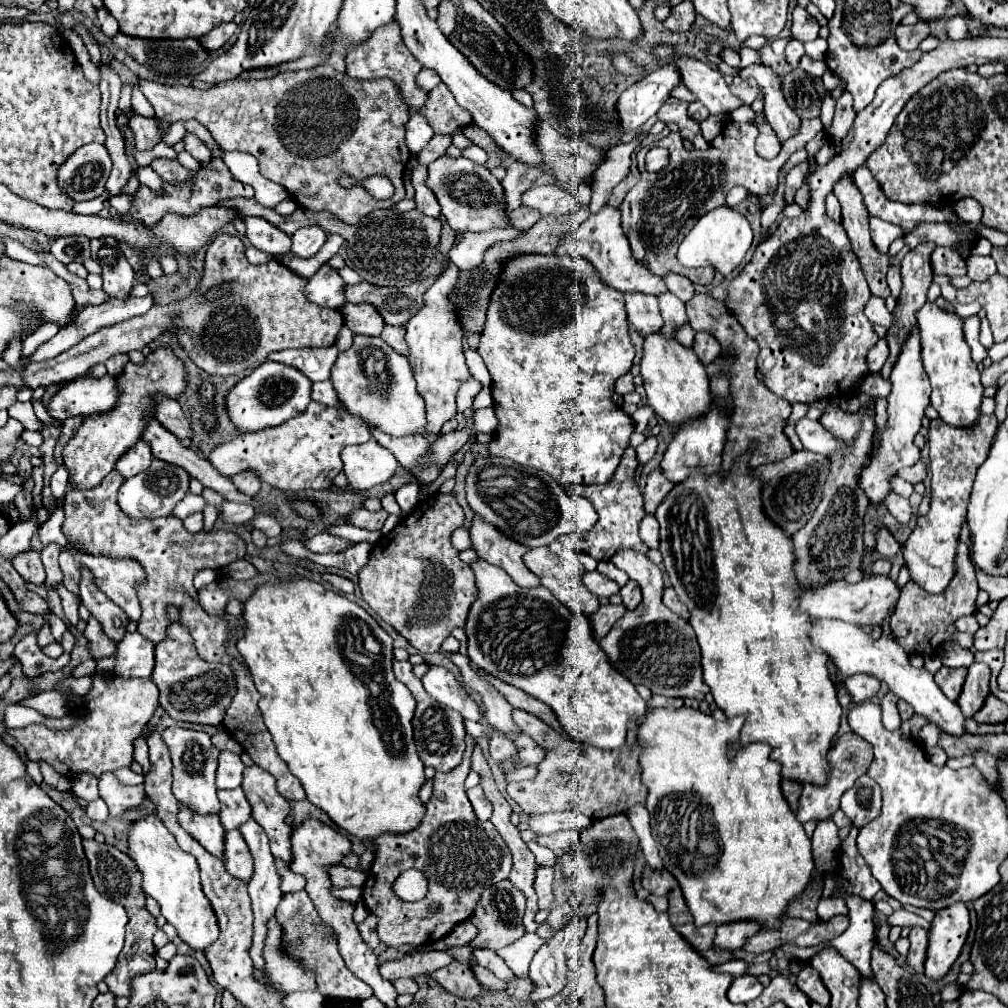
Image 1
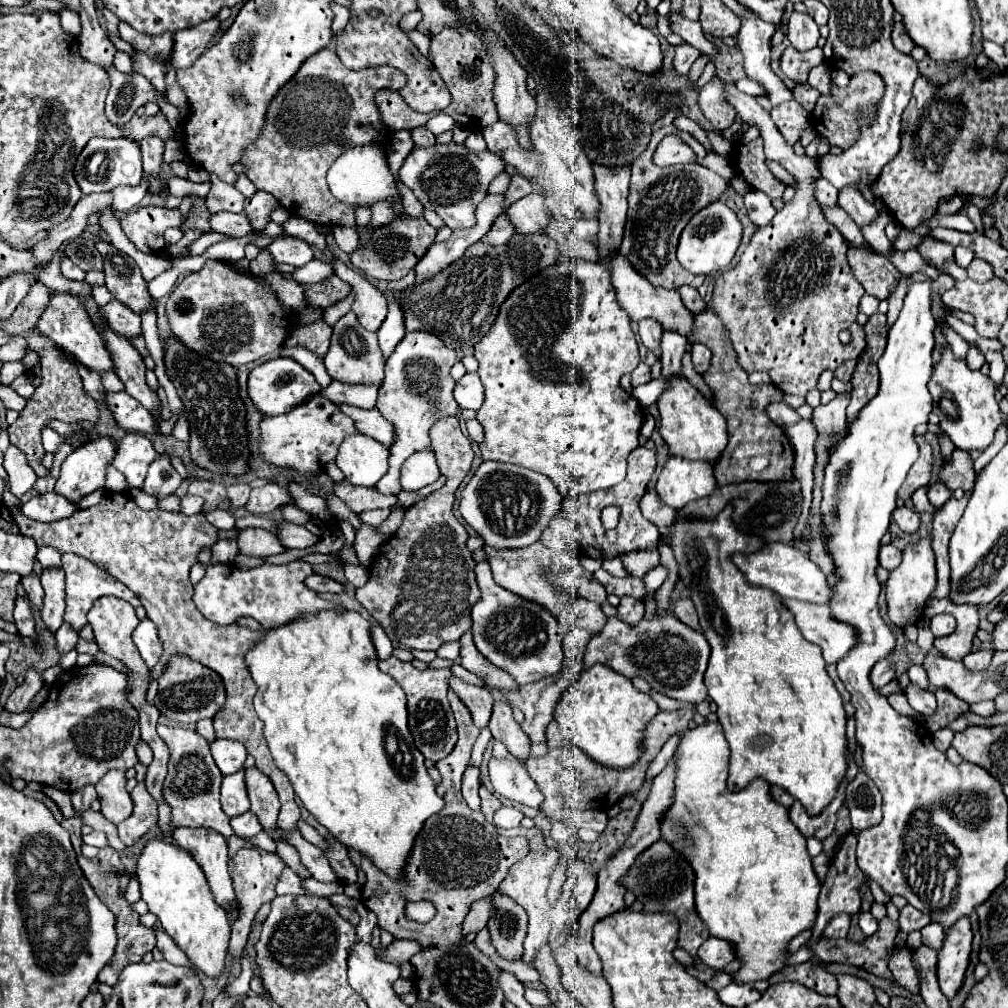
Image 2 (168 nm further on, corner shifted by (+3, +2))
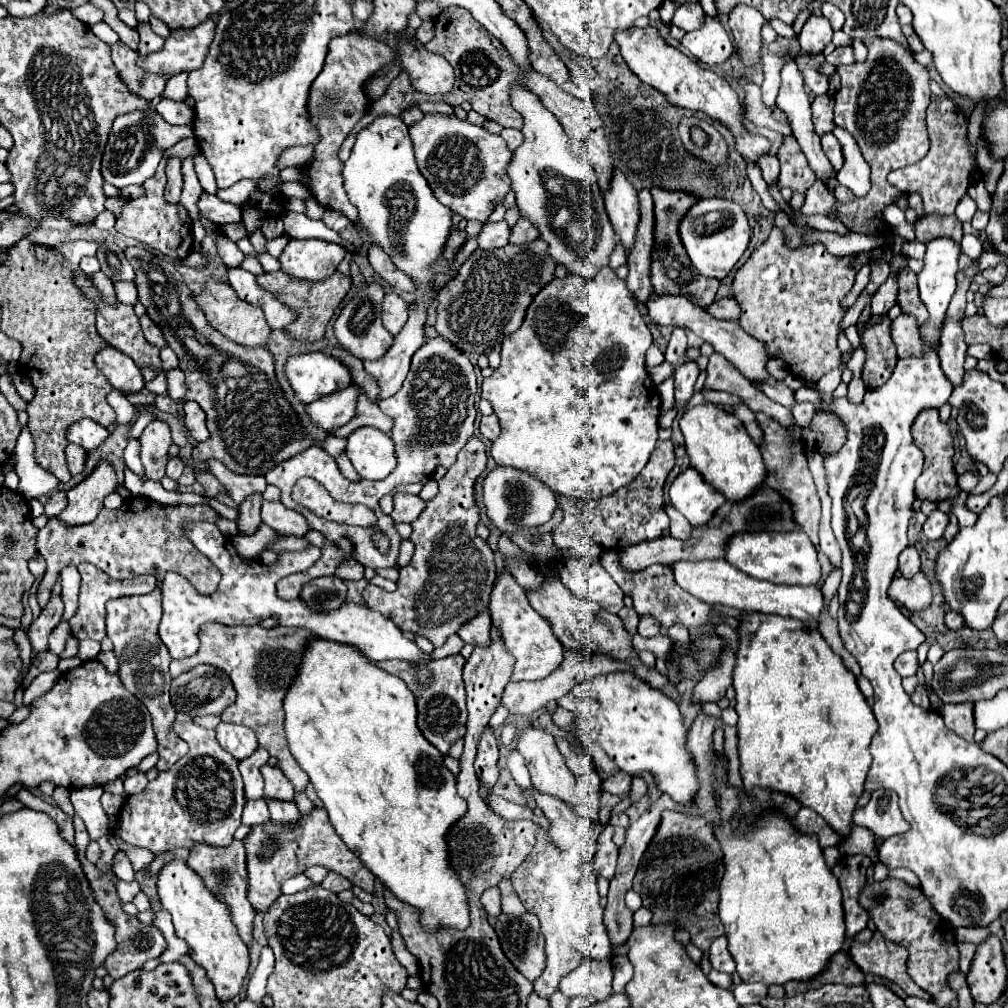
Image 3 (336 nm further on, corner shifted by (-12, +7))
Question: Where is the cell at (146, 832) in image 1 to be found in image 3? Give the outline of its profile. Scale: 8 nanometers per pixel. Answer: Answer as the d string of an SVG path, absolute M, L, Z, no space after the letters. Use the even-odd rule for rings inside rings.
M182 860L168 862L160 872L158 898L160 904L172 914L176 936L186 940L188 954L192 956L192 960L206 970L210 982L214 984L218 1000L232 1000L244 986L250 958L248 948L238 936L238 930L230 918L230 910L224 906L224 902L218 902L212 896L212 892L204 886L202 878L196 872L192 872Z

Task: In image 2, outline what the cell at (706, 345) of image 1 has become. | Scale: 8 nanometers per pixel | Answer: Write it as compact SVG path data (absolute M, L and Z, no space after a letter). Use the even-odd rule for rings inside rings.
M693 343L693 365L697 373L705 373L709 369L711 363L711 351L709 347L701 345L701 343Z

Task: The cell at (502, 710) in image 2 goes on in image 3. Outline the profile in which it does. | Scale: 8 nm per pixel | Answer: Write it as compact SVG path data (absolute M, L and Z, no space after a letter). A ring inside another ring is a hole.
M530 728L530 730L522 730L520 736L518 736L518 752L526 758L526 764L530 768L530 774L532 774L532 788L540 794L548 794L548 796L554 796L554 798L560 798L564 800L568 806L576 808L578 806L578 798L574 796L574 784L576 784L576 778L574 774L570 772L570 768L566 766L564 762L564 756L560 754L560 750L556 748L554 744L554 738L544 732L544 730L536 730L536 728Z

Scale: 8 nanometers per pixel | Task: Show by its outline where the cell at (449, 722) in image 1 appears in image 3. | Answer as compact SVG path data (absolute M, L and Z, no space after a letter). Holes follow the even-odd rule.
M454 654L454 656L446 656L442 660L434 660L430 662L430 670L434 672L434 682L430 688L420 688L416 684L416 672L414 666L410 662L402 662L402 660L388 660L388 662L378 662L376 666L396 674L398 678L402 678L406 682L406 686L418 694L416 698L416 706L418 706L418 728L422 730L424 738L434 744L442 754L448 754L450 746L458 740L464 738L466 734L466 690L464 690L464 680L462 680L462 668L464 668L464 658L462 654Z

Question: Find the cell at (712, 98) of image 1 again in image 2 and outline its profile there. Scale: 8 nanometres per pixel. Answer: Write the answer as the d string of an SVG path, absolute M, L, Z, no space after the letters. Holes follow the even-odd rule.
M723 83L725 99L737 115L747 125L757 125L761 129L761 137L765 141L765 155L773 161L777 161L781 167L785 167L797 185L795 197L785 203L781 211L773 217L773 221L765 227L759 227L755 235L751 237L751 243L747 245L745 253L741 255L739 263L727 271L723 271L715 283L713 291L713 303L711 307L721 317L725 329L731 335L733 347L739 355L741 367L745 367L747 373L753 371L765 371L771 377L771 383L783 389L791 395L805 397L807 391L811 391L817 385L819 375L825 369L835 371L839 365L843 365L849 359L857 359L861 351L865 349L865 331L857 323L859 313L859 301L865 295L865 289L855 279L849 263L847 263L847 241L839 233L839 229L829 223L821 211L821 205L817 203L813 191L817 187L817 179L821 179L821 171L817 171L817 159L807 155L795 155L793 147L785 143L777 127L773 125L769 113L757 105L757 101L741 91L735 89L733 83ZM849 329L851 331L851 343L843 345L839 341L839 331Z

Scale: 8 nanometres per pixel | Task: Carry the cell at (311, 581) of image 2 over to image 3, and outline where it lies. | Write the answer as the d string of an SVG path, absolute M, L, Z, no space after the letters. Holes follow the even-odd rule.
M320 576L304 584L298 598L316 612L330 612L346 602L346 584L338 576Z

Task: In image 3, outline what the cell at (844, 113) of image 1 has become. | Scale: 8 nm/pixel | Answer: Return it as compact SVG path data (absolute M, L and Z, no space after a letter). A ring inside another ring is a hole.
M864 38L862 42L868 48L866 62L836 68L842 78L842 88L836 94L834 122L836 126L846 128L858 142L862 156L872 168L872 188L864 198L854 198L850 204L838 202L828 218L842 222L850 232L880 236L888 232L888 224L882 216L884 208L906 196L900 194L886 176L892 170L916 164L928 152L930 142L924 118L930 104L930 76L928 70L914 60L908 48L890 38Z

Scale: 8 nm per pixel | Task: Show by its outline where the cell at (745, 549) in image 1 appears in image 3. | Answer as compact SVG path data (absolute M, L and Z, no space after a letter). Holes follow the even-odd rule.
M742 612L738 634L734 688L740 716L736 728L744 790L752 794L754 788L768 788L788 794L818 812L844 840L852 830L852 814L864 792L864 780L872 764L870 740L876 732L874 714L856 684L856 676L844 668L822 634L806 628L800 620Z

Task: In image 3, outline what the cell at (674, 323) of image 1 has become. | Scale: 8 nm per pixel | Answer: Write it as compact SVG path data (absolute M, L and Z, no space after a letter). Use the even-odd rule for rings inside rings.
M688 362L674 372L674 378L676 378L676 408L686 408L688 400L694 394L694 384L696 384L698 374L700 372L698 372L694 362Z

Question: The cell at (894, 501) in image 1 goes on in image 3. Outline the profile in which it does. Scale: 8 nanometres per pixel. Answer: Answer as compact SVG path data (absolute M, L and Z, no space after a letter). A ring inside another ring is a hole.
M934 510L930 516L928 516L928 520L926 520L926 524L922 526L922 530L924 530L924 534L930 538L930 540L938 540L938 538L942 538L944 536L944 530L946 530L946 526L948 526L948 514L944 514L944 512L940 512L940 510Z

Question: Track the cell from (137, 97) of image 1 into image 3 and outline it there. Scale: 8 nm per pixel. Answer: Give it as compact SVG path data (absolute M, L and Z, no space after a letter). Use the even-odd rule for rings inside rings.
M162 100L156 110L164 116L166 122L170 124L192 124L194 112L184 104L184 102L176 102L176 100Z

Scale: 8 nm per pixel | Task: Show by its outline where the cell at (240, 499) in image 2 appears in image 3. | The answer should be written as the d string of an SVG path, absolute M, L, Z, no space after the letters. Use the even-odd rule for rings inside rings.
M252 494L248 496L242 504L240 504L240 514L238 514L238 520L236 520L236 526L238 526L238 534L254 534L262 520L260 520L260 504L262 504L262 494Z

